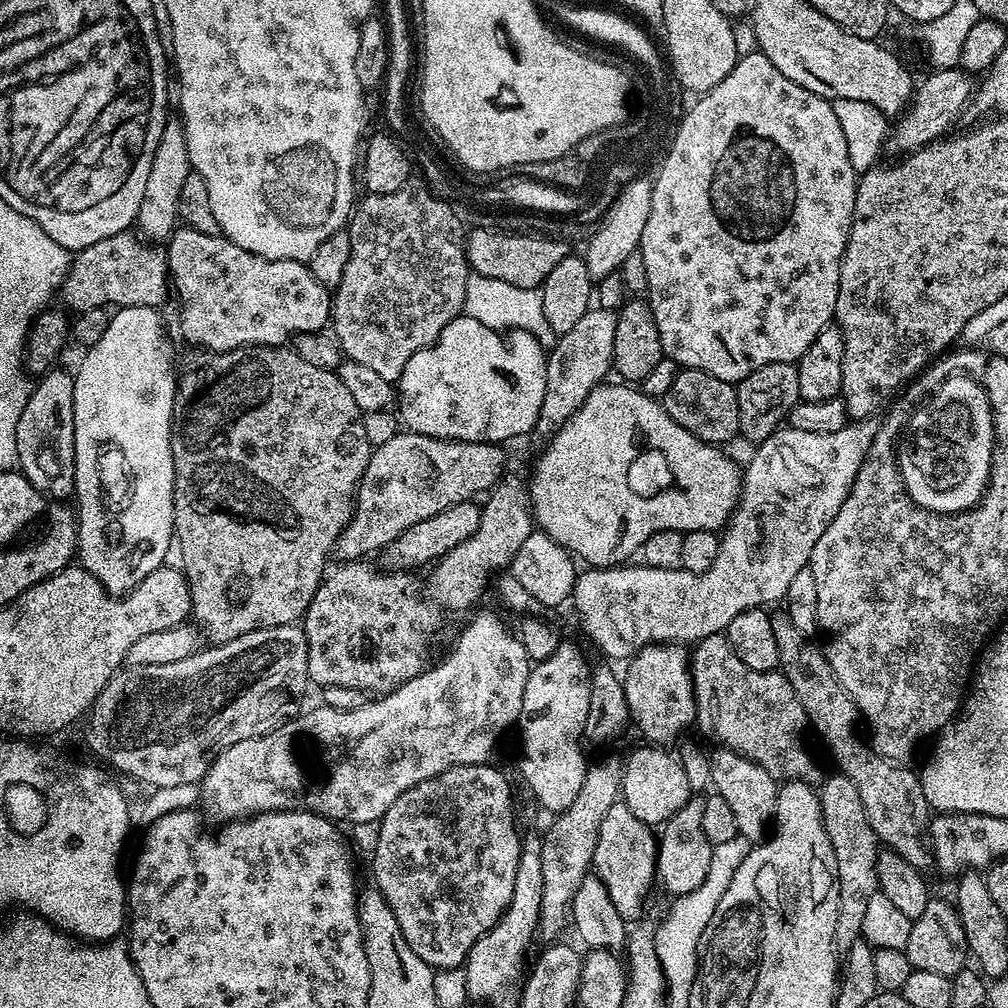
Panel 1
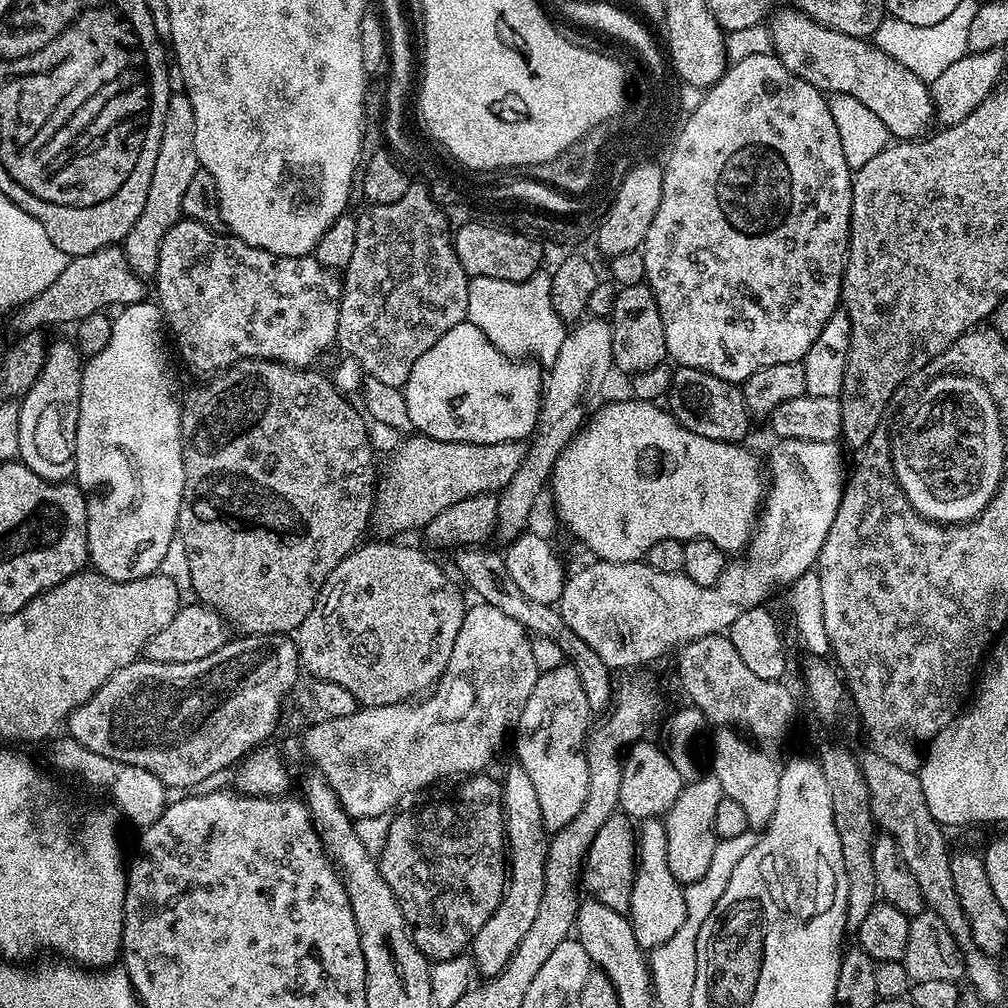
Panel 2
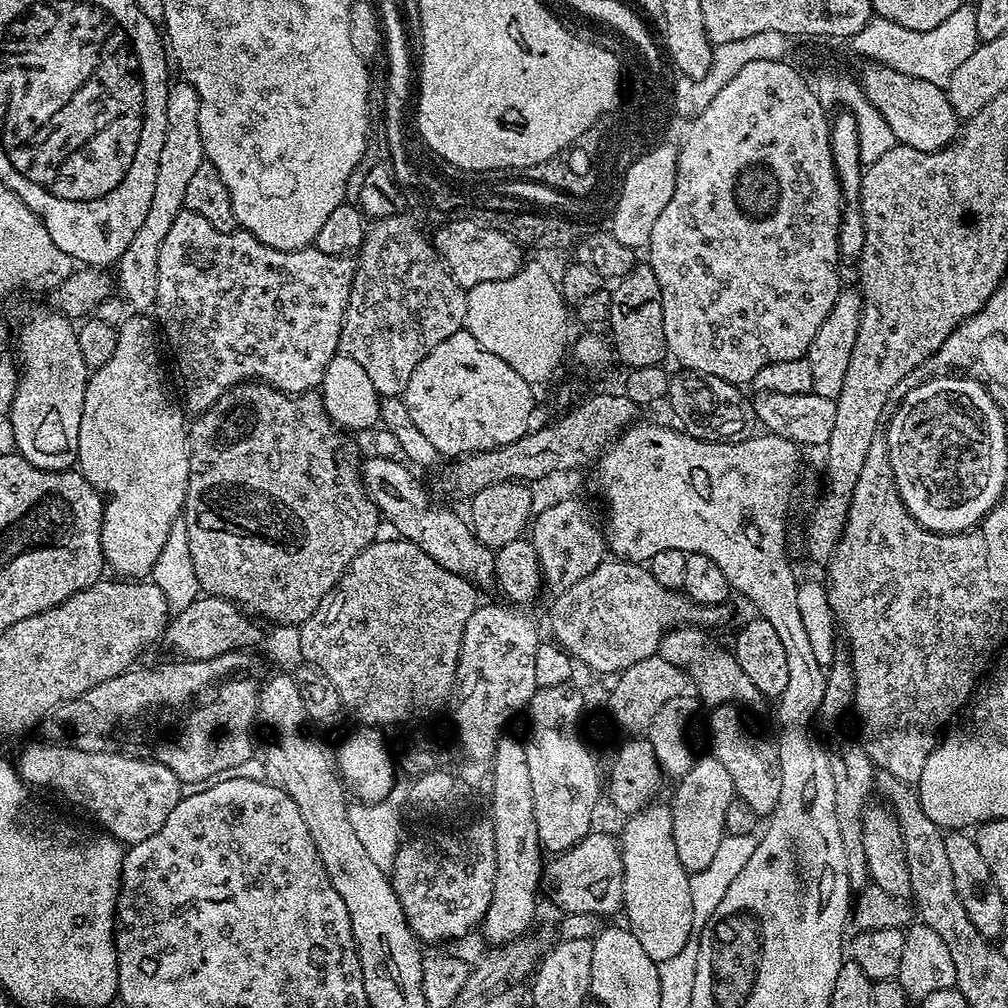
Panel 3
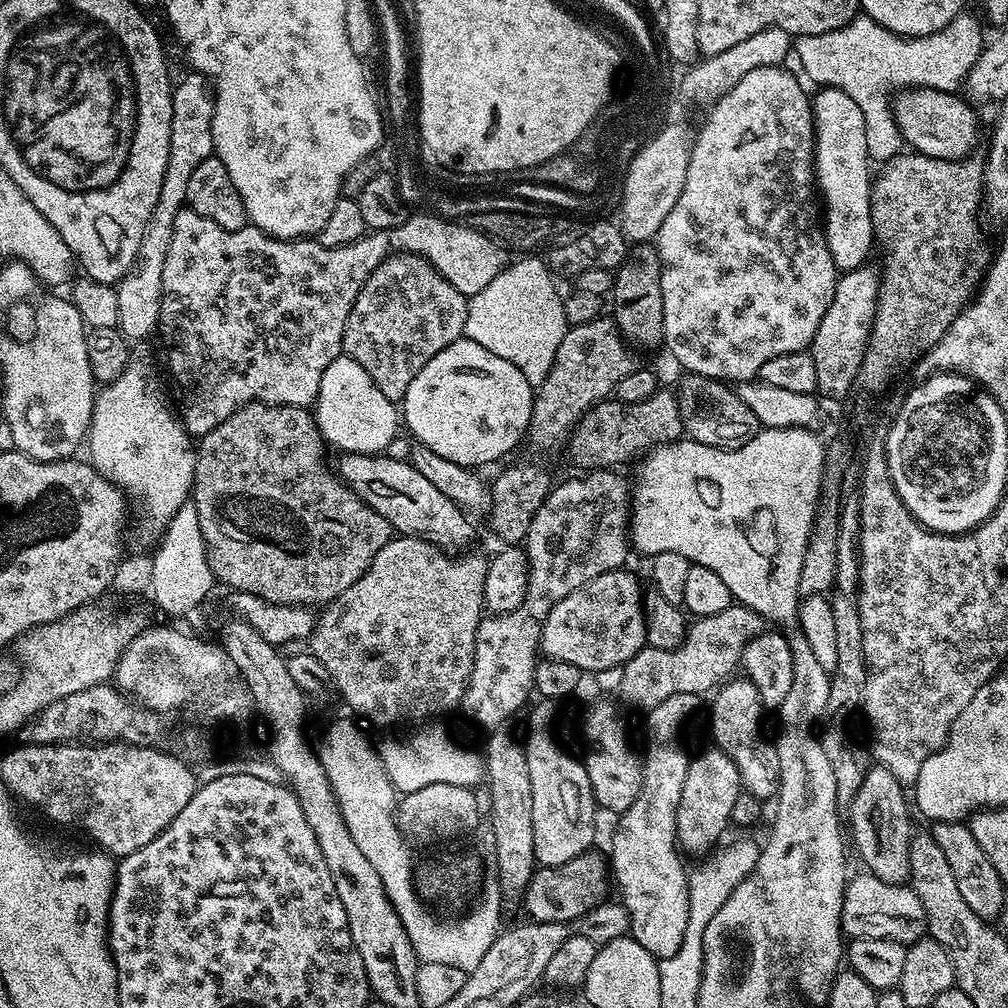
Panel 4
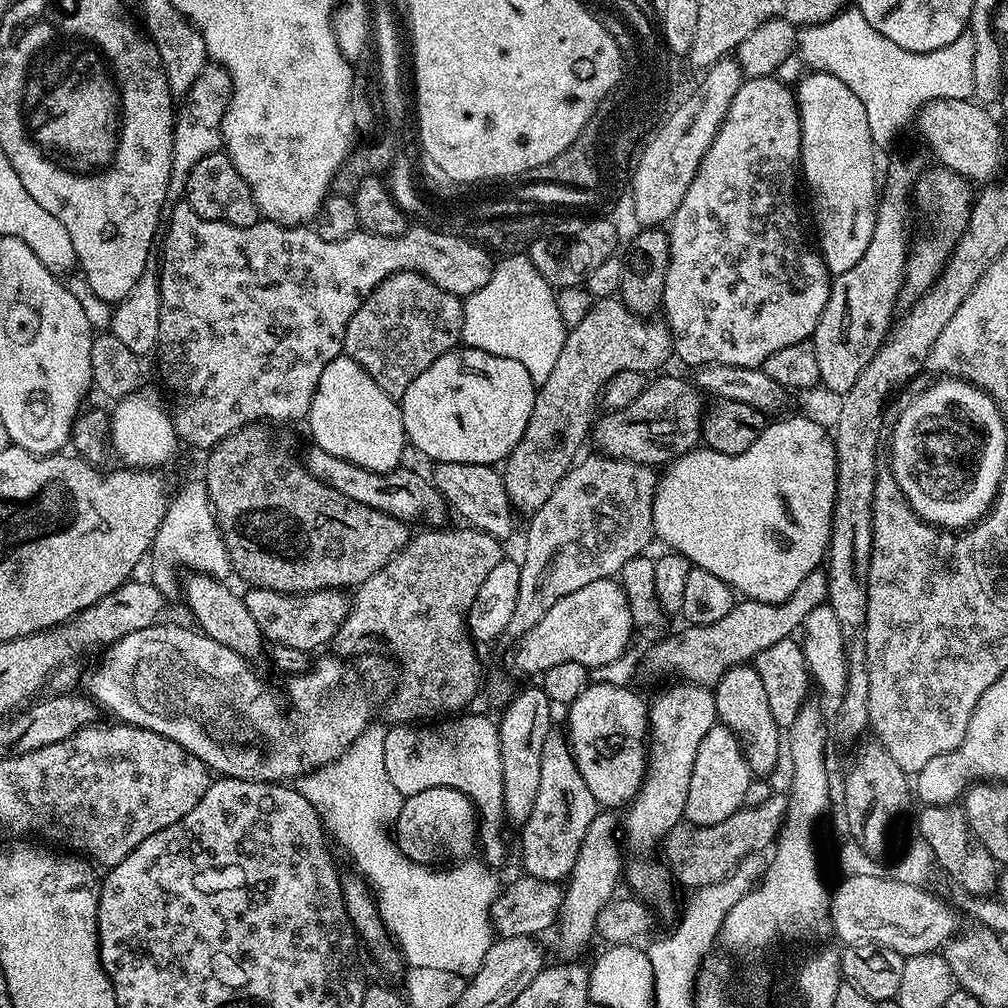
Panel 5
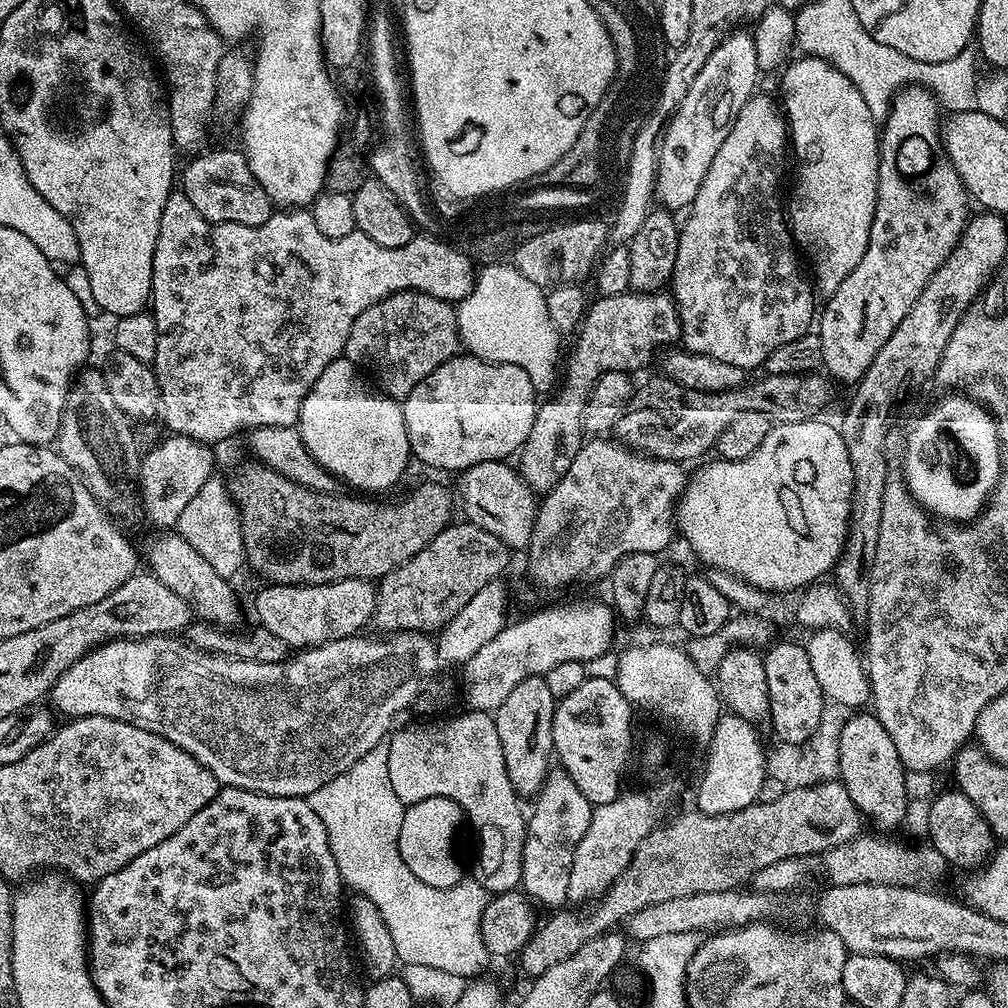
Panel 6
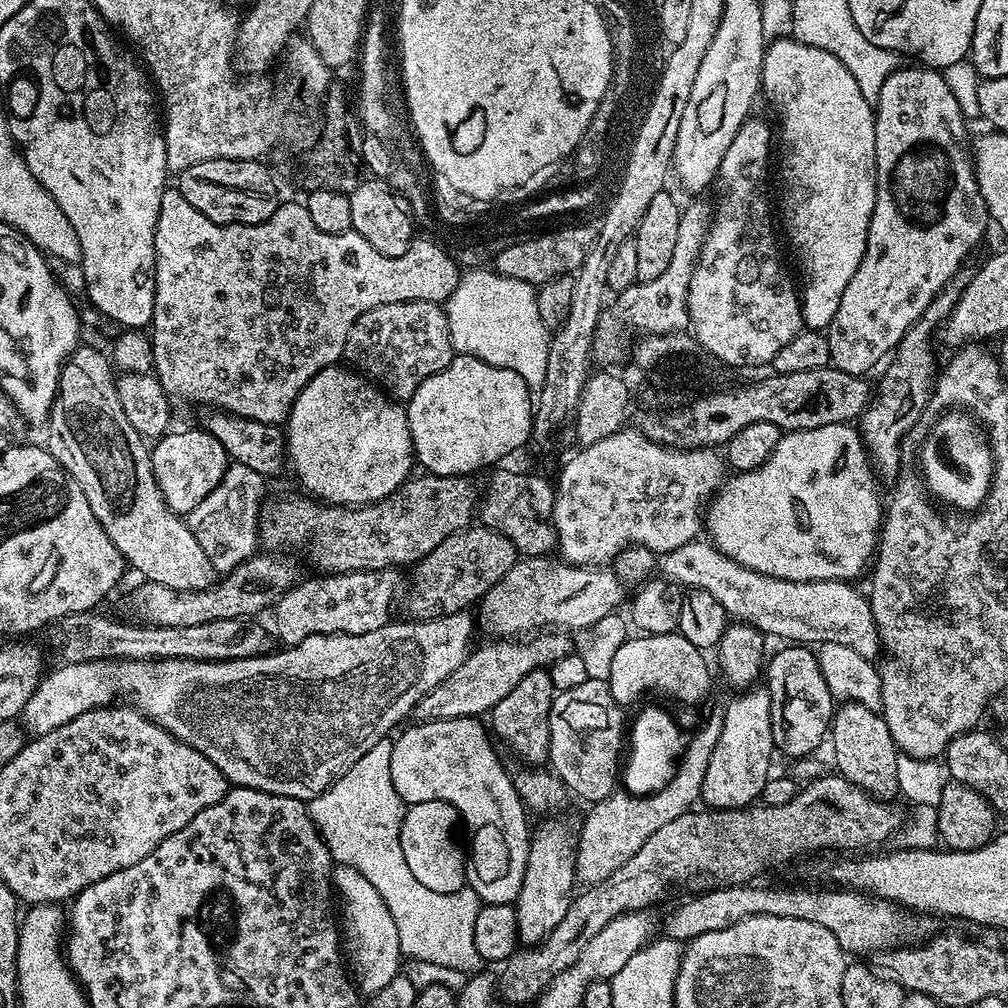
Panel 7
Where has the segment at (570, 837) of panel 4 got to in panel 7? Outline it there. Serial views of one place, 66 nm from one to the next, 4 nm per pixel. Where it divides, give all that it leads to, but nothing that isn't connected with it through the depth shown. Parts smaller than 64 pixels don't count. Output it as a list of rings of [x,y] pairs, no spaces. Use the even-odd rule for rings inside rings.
[[[548,824],[545,828],[540,828],[531,833],[528,845],[528,857],[526,858],[526,874],[522,878],[522,890],[514,902],[516,909],[516,935],[519,943],[524,946],[541,944],[548,937],[550,930],[562,922],[566,915],[566,910],[570,910],[570,902],[577,887],[576,879],[576,850],[573,837],[568,837],[568,832],[560,824]]]

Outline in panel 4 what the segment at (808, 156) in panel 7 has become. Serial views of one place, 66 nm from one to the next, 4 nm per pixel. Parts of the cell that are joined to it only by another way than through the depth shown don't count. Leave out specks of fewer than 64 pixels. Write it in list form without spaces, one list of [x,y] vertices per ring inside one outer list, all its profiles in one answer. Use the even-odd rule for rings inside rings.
[[[820,88],[811,97],[812,117],[816,123],[816,147],[814,149],[814,163],[816,166],[816,187],[822,197],[822,227],[826,246],[830,246],[830,254],[834,258],[837,269],[841,273],[851,272],[853,268],[861,267],[864,260],[872,252],[874,237],[872,234],[872,215],[870,202],[872,201],[872,180],[868,176],[870,159],[866,148],[866,127],[861,109],[849,94],[836,88]]]

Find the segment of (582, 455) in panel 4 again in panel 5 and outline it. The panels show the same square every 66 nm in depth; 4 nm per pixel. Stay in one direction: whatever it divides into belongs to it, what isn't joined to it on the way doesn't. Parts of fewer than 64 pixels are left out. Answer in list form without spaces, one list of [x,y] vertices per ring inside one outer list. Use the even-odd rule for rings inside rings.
[[[657,375],[622,410],[605,411],[595,421],[590,433],[591,443],[596,443],[601,453],[615,460],[629,460],[635,464],[667,466],[682,454],[692,451],[702,440],[701,393],[680,376]]]

